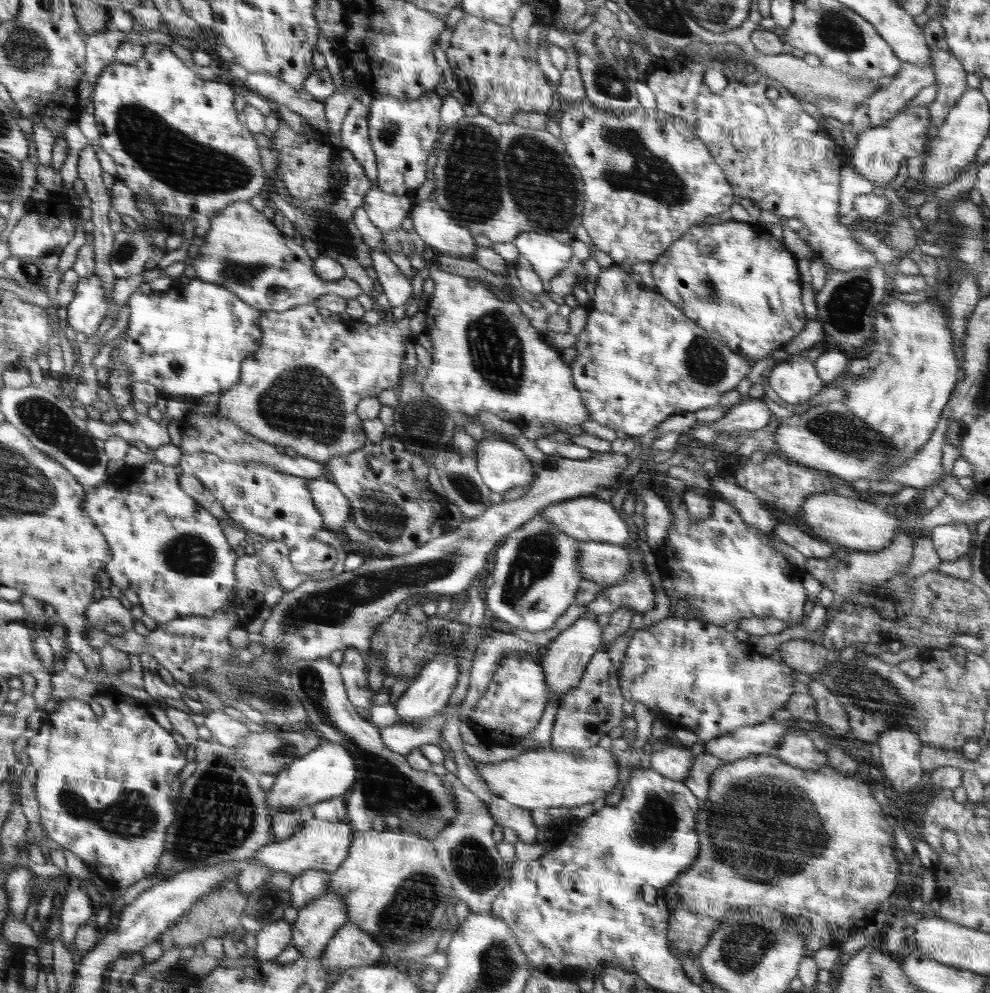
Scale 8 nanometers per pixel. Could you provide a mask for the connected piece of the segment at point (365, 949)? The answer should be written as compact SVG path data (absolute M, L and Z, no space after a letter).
M346 922L337 930L326 949L323 950L320 959L323 969L328 972L329 976L329 973L337 968L343 972L347 968L362 968L374 965L381 957L381 954L382 947L365 930L362 930L357 924Z

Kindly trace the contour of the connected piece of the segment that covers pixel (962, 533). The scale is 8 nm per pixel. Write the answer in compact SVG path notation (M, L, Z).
M954 522L931 530L933 547L941 560L955 561L972 550L973 526L964 522Z

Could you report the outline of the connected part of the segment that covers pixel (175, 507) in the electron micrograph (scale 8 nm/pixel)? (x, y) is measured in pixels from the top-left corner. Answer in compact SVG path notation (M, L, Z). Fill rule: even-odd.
M157 461L128 467L119 476L88 489L87 495L88 513L102 529L114 552L114 558L107 562L103 571L112 579L114 586L132 590L138 595L143 614L154 618L160 625L184 616L212 616L235 607L238 602L236 554L226 544L221 522L178 484L174 467Z

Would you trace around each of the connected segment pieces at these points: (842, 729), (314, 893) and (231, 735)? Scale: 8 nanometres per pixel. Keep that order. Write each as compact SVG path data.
M821 681L808 682L810 696L814 699L815 711L818 713L818 721L831 729L838 735L844 736L850 732L848 715L838 697L826 689Z
M305 870L300 876L294 877L289 889L291 908L300 910L326 893L330 884L330 875L330 872L321 870Z
M207 711L204 724L216 741L223 746L232 746L240 737L246 737L250 732L248 728L223 711Z

